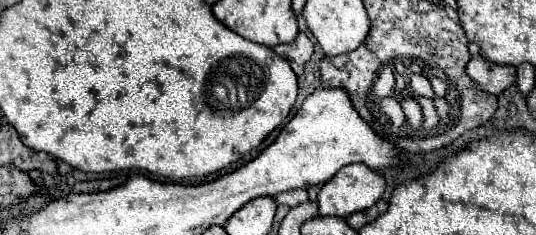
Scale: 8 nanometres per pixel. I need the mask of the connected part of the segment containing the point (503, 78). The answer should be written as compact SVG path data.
M482 53L474 55L468 63L468 75L486 91L492 95L500 95L504 89L508 89L516 81L516 71L512 65L496 65L488 61Z

